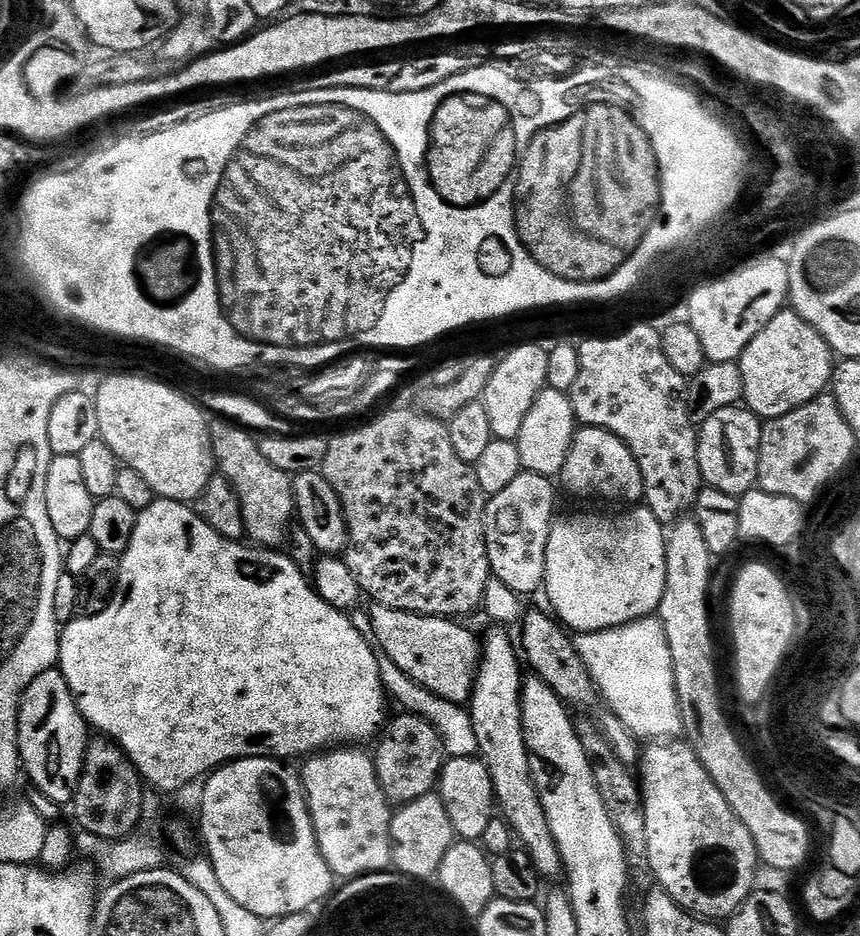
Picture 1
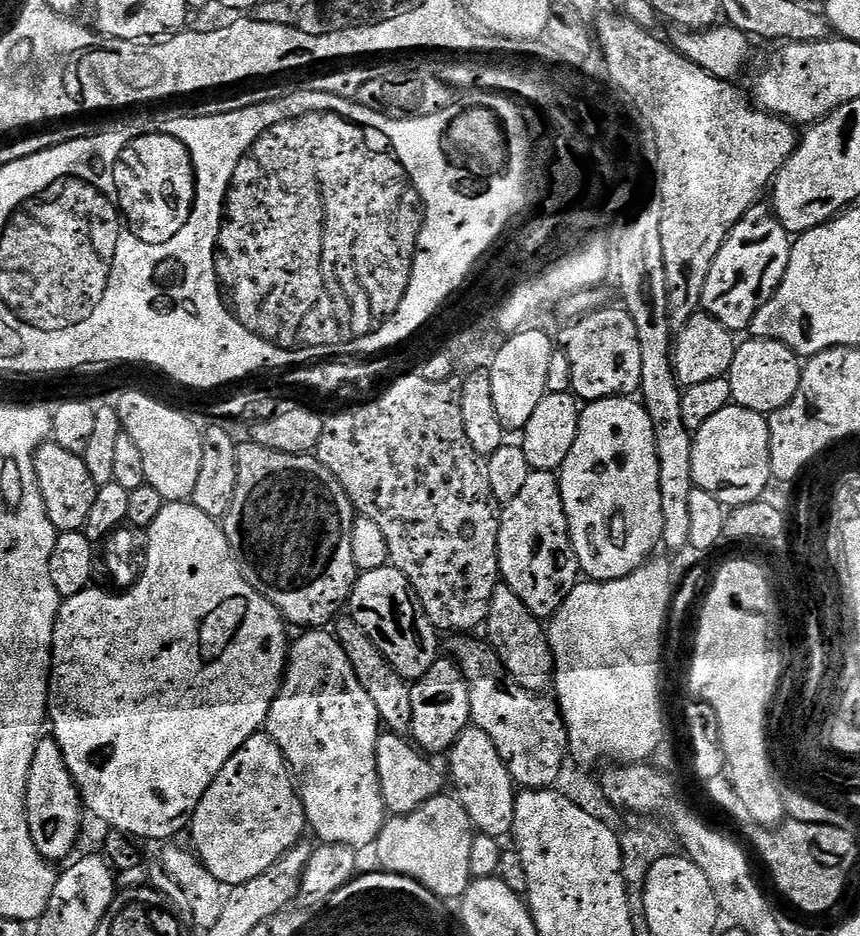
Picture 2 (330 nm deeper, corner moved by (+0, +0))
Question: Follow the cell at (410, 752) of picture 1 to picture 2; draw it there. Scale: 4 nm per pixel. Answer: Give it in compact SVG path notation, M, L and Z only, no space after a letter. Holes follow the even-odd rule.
M439 657L435 665L410 687L413 716L410 734L416 746L432 756L451 751L457 738L471 723L469 686L455 661L446 658Z

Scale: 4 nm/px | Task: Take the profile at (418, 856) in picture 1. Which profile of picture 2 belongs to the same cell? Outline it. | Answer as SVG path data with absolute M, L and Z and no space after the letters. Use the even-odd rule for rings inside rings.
M381 731L378 738L378 782L382 786L382 802L385 813L392 816L405 816L418 806L430 802L430 798L445 791L446 776L431 764L429 757L416 746L411 739L396 732Z

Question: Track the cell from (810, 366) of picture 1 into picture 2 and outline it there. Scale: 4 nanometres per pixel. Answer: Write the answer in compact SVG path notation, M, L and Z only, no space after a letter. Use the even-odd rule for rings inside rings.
M748 338L734 354L727 378L732 391L732 404L737 408L771 414L777 412L800 389L801 357L780 340L758 340Z

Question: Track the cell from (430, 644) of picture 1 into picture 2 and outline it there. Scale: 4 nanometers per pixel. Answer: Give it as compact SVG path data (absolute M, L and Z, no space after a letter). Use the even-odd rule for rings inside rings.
M460 634L455 637L452 644L451 655L461 673L465 676L465 682L469 686L470 710L472 711L471 723L478 730L490 734L490 742L498 746L498 754L506 766L506 770L512 775L512 783L521 789L552 788L557 783L562 771L564 761L569 759L568 731L564 725L564 715L560 713L560 705L555 699L539 692L533 692L531 688L525 688L519 684L513 676L504 669L504 663L498 658L498 654L492 649L491 644L483 639L472 640L471 635Z

